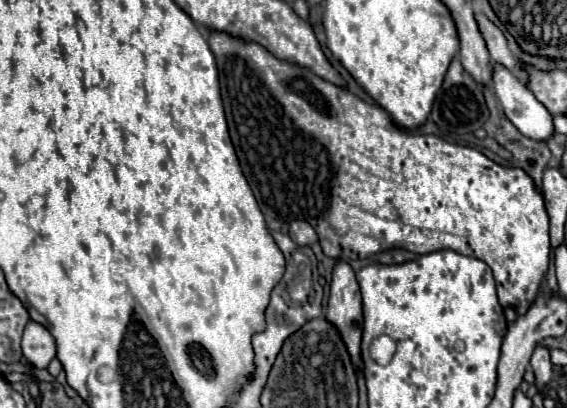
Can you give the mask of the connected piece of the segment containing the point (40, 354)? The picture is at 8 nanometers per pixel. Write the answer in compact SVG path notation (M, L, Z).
M29 321L25 327L25 333L23 333L21 349L23 349L23 357L33 367L47 369L47 365L55 357L55 339L43 325Z

